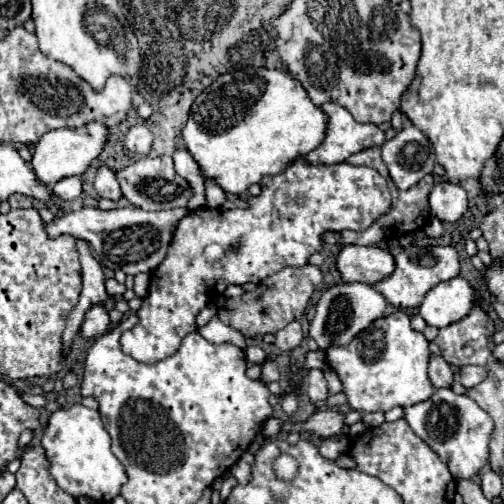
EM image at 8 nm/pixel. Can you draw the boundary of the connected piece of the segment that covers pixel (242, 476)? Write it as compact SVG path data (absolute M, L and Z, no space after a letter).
M240 460L238 464L234 464L234 466L230 468L230 472L232 472L234 478L238 480L238 484L246 484L246 482L250 482L250 478L252 478L250 464L246 464L244 460Z

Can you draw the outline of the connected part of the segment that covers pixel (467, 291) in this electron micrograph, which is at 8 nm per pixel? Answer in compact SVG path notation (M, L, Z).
M456 276L434 286L420 304L418 314L424 318L428 326L444 328L464 318L470 312L476 298L478 294L470 288L470 284L464 278Z

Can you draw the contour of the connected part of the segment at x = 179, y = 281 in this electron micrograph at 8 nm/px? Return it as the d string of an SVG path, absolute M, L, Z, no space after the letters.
M304 158L292 162L282 174L264 176L262 194L256 198L248 198L250 208L240 210L222 210L222 208L198 208L188 212L176 226L168 254L164 262L150 274L150 288L142 300L140 310L136 312L138 324L124 332L120 344L124 354L132 356L138 362L154 364L172 356L186 334L194 332L196 314L212 304L218 294L226 290L226 286L244 286L248 282L262 282L268 276L280 272L286 266L304 266L308 258L322 248L324 232L342 232L342 230L366 230L380 216L390 210L392 198L386 180L368 166L352 166L352 164L306 164Z

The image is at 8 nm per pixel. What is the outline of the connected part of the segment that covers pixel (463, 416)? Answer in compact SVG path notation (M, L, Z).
M440 388L428 400L404 408L404 418L414 434L420 436L442 462L448 464L450 474L456 480L472 480L488 462L488 442L494 424L490 414L466 394L458 396L450 388Z

